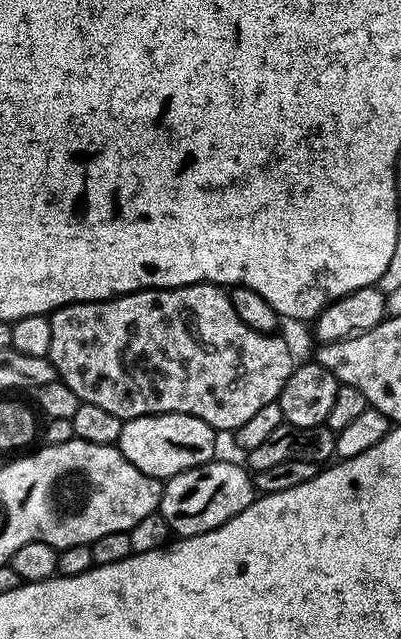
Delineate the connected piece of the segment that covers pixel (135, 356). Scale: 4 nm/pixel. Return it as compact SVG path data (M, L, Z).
M199 282L193 286L170 286L167 288L145 288L129 294L117 294L114 298L104 298L100 302L72 302L68 306L60 306L50 315L50 352L48 357L54 364L59 381L74 392L81 402L94 404L105 412L111 412L125 420L130 418L145 418L151 414L189 414L206 424L210 424L217 432L234 432L258 412L258 408L266 408L266 404L279 399L286 380L290 380L294 369L292 350L288 342L280 338L279 333L263 334L254 332L242 320L238 320L238 312L234 312L234 304L229 291L225 287L210 282Z

